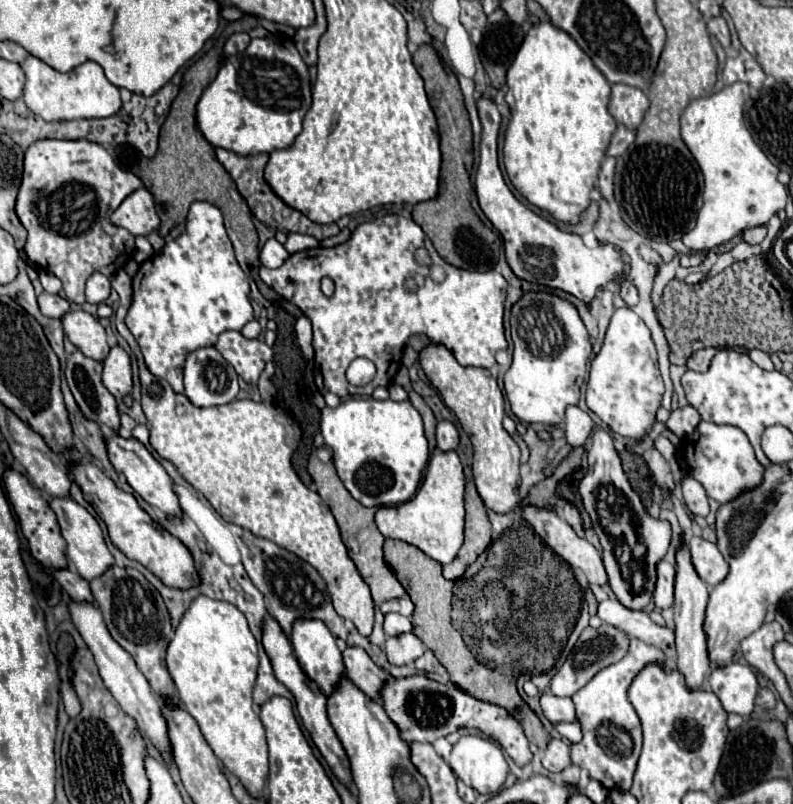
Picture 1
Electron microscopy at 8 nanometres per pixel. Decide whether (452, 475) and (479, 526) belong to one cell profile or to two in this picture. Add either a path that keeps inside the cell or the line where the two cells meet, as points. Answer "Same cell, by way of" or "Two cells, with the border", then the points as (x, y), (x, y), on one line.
Two cells, with the border (442, 566), (451, 563), (455, 559), (464, 543), (464, 516), (466, 515), (464, 492), (466, 479), (461, 460), (456, 451)

